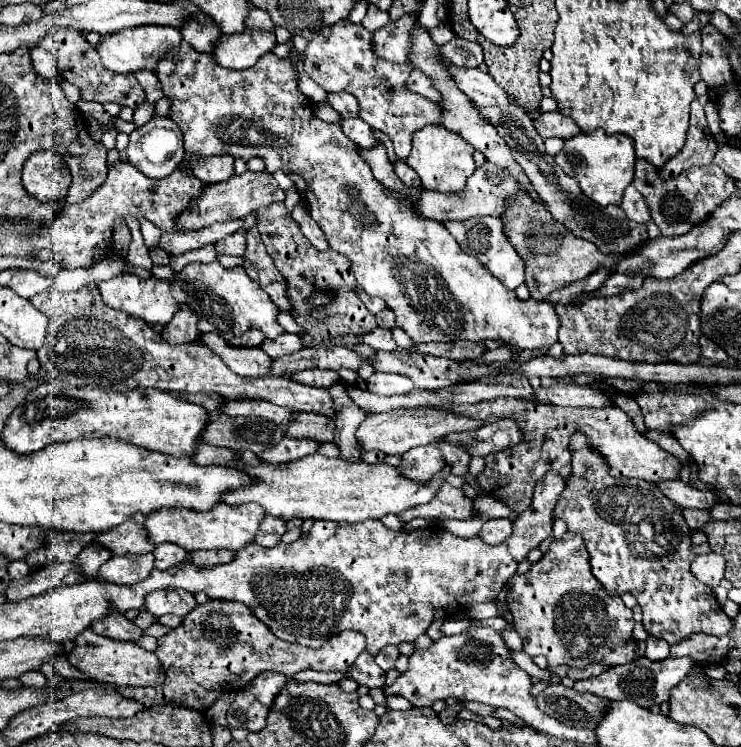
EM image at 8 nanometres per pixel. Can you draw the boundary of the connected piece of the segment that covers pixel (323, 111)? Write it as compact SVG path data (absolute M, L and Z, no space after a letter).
M329 105L322 108L316 108L314 112L317 118L328 123L339 122L342 119L340 114Z

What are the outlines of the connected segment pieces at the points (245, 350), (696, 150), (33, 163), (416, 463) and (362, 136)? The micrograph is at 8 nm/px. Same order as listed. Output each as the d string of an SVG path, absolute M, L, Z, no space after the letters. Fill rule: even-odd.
M201 333L197 341L209 347L231 371L243 377L263 377L269 373L271 357L259 347L233 347L219 333Z
M695 99L691 103L691 127L687 133L685 147L681 149L679 157L675 157L673 161L669 161L663 167L663 179L681 175L683 171L687 171L693 165L711 165L715 153L717 153L717 143L713 141L713 135L707 127L703 107Z
M35 151L29 155L23 167L23 185L33 197L41 201L65 197L71 185L71 173L61 153L57 151Z
M437 443L409 449L401 455L399 473L415 483L429 483L441 469L445 467L445 459L437 447Z
M359 117L343 119L341 121L341 129L359 147L373 147L373 145L377 145L377 141L373 137L373 129L367 127L365 121L361 121Z

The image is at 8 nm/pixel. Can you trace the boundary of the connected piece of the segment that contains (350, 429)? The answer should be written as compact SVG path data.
M333 385L327 391L333 395L335 405L339 405L339 417L335 417L335 437L333 437L333 443L341 451L339 457L351 463L359 461L361 449L359 445L355 445L355 429L363 421L365 413L347 397L347 391L341 385Z

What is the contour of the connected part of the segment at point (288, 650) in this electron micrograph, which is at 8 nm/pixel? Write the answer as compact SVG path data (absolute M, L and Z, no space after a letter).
M207 601L205 605L197 605L193 609L193 613L189 613L183 621L183 625L179 625L177 629L171 629L165 637L159 639L159 647L155 651L155 655L161 659L163 669L167 673L167 681L159 687L119 687L117 691L123 697L135 697L135 701L143 701L143 705L147 707L155 707L155 705L183 705L187 709L203 709L213 705L215 699L219 699L223 693L229 691L237 691L237 689L245 689L249 685L249 681L253 681L259 673L273 669L283 673L287 679L293 679L295 673L303 671L303 669L315 669L315 671L343 671L347 669L347 665L351 665L351 661L355 661L355 657L365 651L365 635L359 631L341 631L337 635L333 635L323 647L319 649L311 649L299 643L289 643L283 641L279 637L275 637L269 627L265 623L261 623L253 611L243 605L243 603L235 603L235 601Z

